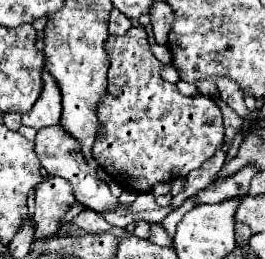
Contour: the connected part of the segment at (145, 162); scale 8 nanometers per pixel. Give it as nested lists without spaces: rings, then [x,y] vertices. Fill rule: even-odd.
[[[132,27],[122,37],[110,35],[104,49],[110,57],[108,97],[98,107],[98,117],[104,123],[104,135],[98,137],[94,145],[94,159],[124,191],[148,193],[156,183],[170,183],[178,177],[186,177],[222,147],[224,125],[220,107],[210,97],[184,97],[176,85],[162,79],[160,71],[164,63],[152,55],[144,27]]]

